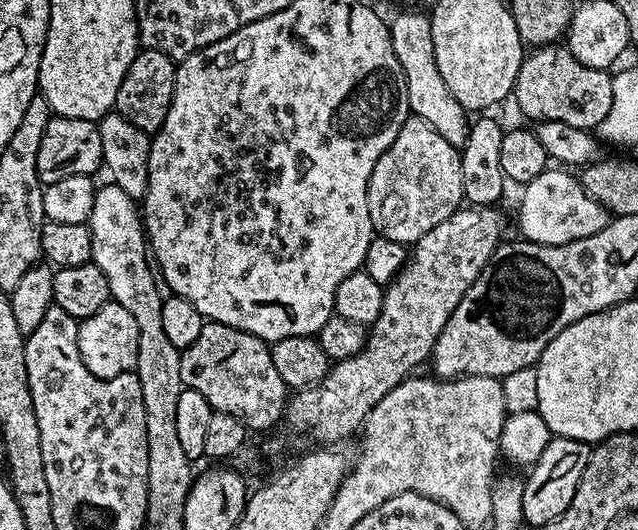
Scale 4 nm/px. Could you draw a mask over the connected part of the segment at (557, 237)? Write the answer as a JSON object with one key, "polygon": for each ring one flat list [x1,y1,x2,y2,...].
{"polygon":[[549,166,538,178,523,185,520,209,516,212,519,235,535,244,562,246,578,238,590,238,608,225,610,213,597,200,589,200,575,175,560,166]]}

